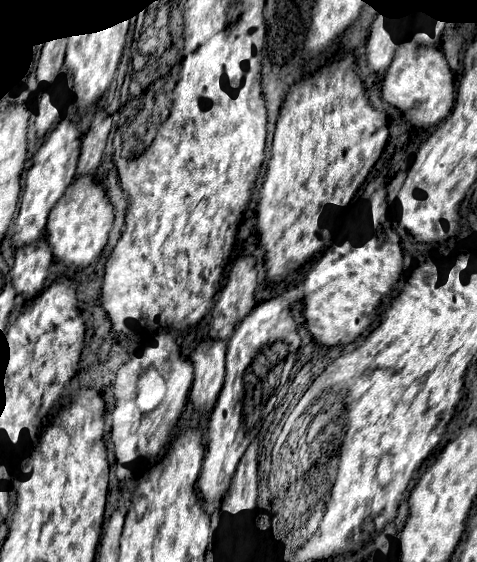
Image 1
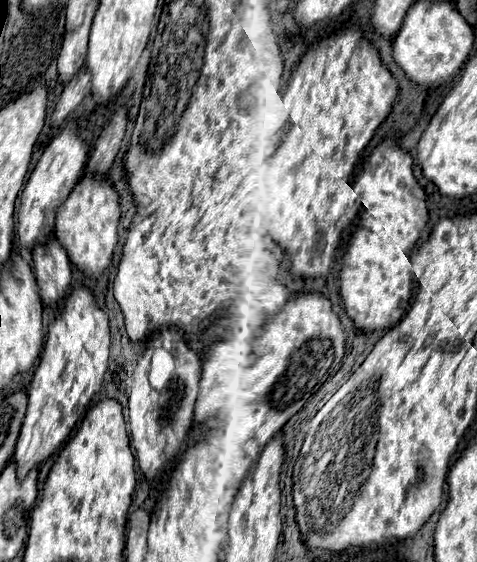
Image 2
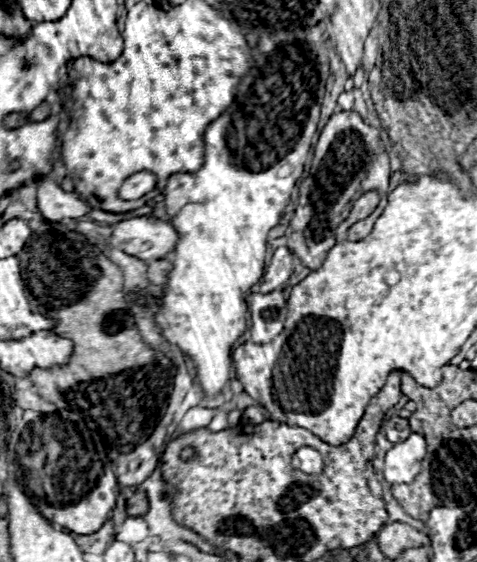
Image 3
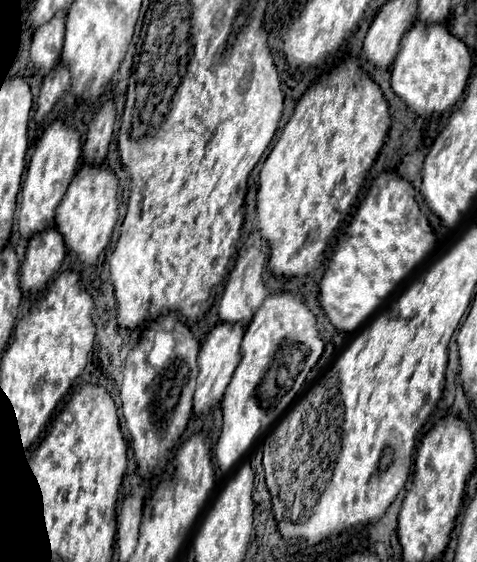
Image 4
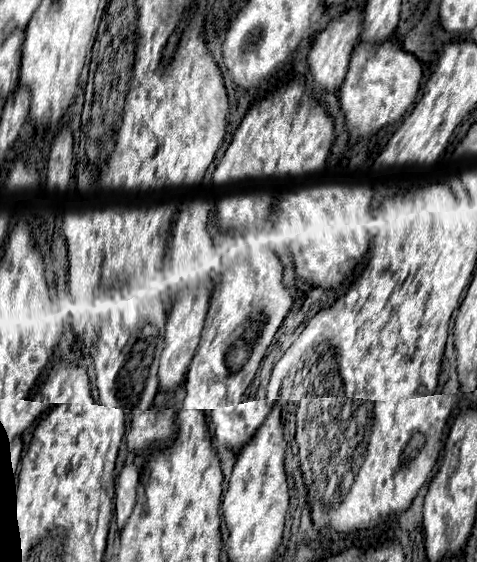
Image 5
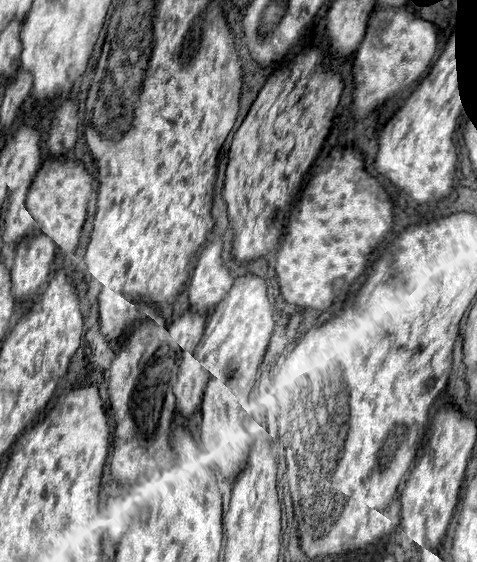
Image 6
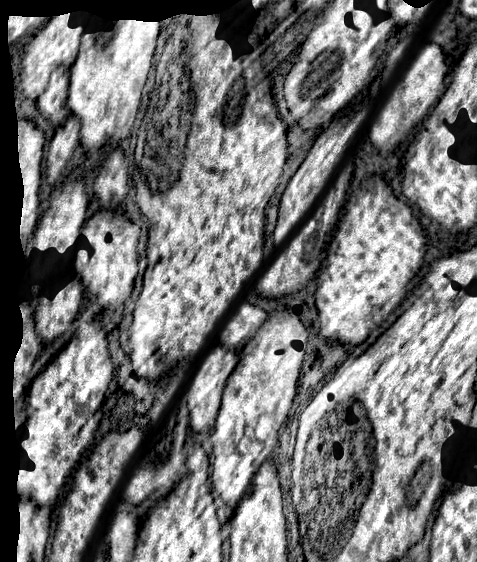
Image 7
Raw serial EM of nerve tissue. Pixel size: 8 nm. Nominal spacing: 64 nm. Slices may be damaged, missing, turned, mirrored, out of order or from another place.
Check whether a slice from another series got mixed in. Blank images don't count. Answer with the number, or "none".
3

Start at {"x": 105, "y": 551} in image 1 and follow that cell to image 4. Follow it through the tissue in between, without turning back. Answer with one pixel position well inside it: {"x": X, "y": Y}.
{"x": 128, "y": 527}

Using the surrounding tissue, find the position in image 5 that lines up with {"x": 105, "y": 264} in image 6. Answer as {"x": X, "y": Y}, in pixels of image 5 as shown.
{"x": 84, "y": 238}

